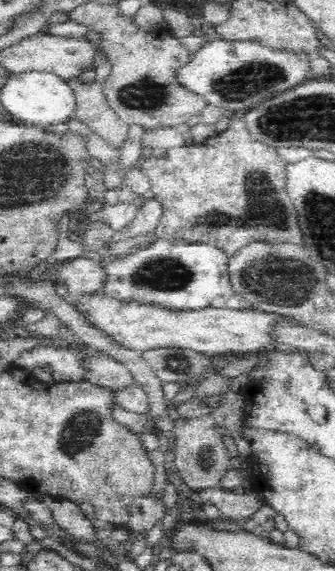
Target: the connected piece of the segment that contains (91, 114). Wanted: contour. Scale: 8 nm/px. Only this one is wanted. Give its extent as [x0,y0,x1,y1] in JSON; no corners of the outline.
[66,77,129,149]

